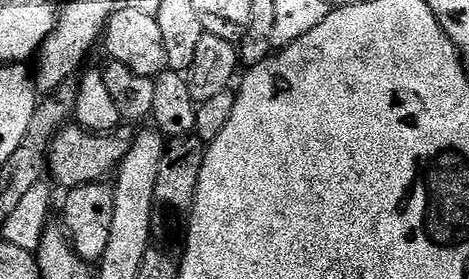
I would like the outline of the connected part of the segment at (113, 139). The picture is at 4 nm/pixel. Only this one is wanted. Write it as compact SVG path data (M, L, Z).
M68 123L52 141L48 152L47 172L52 172L53 179L64 185L65 190L103 182L119 170L122 159L126 159L136 135L137 130L128 123L122 123L110 133L91 133L81 125Z

